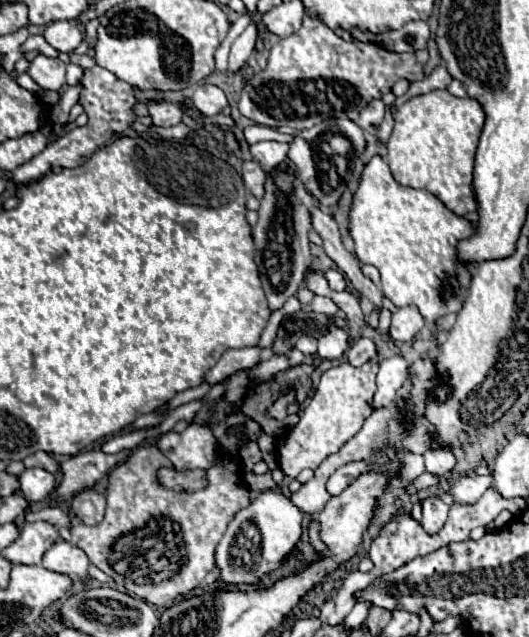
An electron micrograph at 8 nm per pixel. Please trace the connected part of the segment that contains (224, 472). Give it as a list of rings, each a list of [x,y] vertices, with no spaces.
[[[154,443],[136,447],[130,453],[130,457],[110,473],[110,483],[106,489],[108,507],[102,523],[98,523],[96,527],[84,527],[76,523],[76,519],[72,519],[72,529],[70,529],[72,533],[70,543],[80,547],[88,555],[92,565],[114,577],[114,571],[110,569],[108,563],[108,555],[110,555],[110,545],[114,545],[114,541],[122,537],[122,533],[130,533],[130,529],[142,529],[142,525],[146,525],[146,521],[150,521],[150,517],[156,517],[158,513],[170,517],[172,521],[178,521],[182,529],[182,537],[186,537],[186,545],[184,545],[186,561],[182,569],[178,569],[178,573],[174,573],[174,577],[166,581],[142,585],[142,595],[138,595],[158,607],[170,607],[174,605],[176,599],[188,595],[192,589],[198,587],[198,583],[214,569],[214,549],[222,539],[228,523],[242,507],[250,505],[250,495],[244,483],[242,465],[228,451],[220,451],[214,455],[212,467],[206,469],[206,487],[192,493],[164,487],[158,481],[158,469],[162,469],[164,465],[170,465],[170,461]]]

